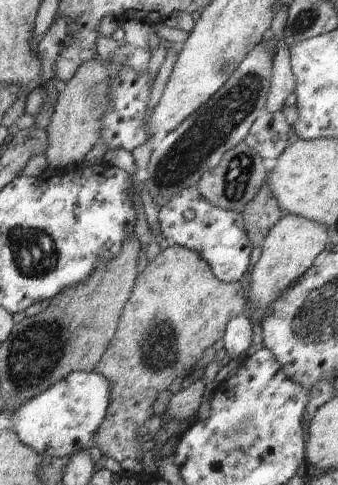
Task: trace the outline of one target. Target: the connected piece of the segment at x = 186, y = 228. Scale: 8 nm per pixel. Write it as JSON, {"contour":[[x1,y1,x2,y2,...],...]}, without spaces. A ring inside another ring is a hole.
{"contour":[[188,187,171,196,168,202,164,202,158,220,162,238,167,238,171,245,196,251,211,266,219,281,236,283,246,274,253,246,241,213,214,206,198,192,197,187],[186,210,194,210,194,218,186,220]]}

